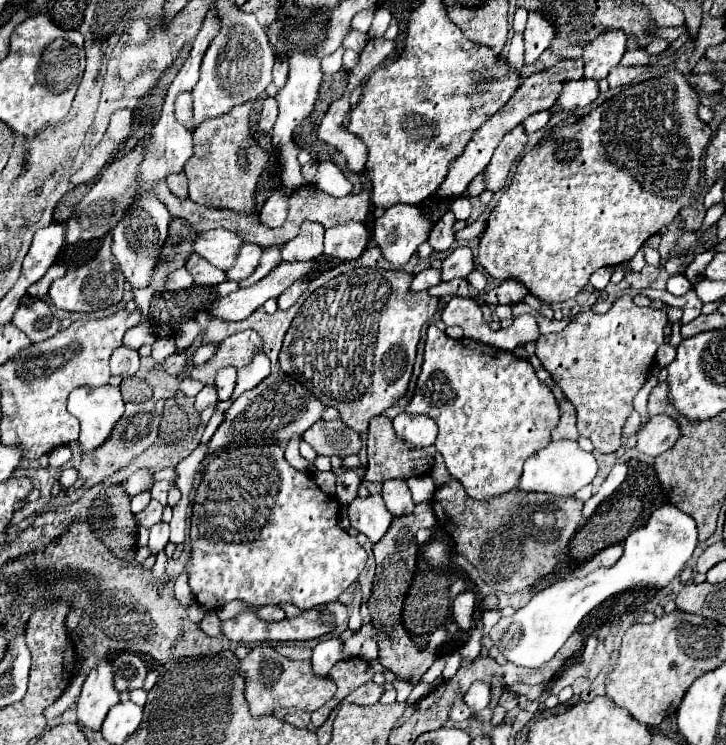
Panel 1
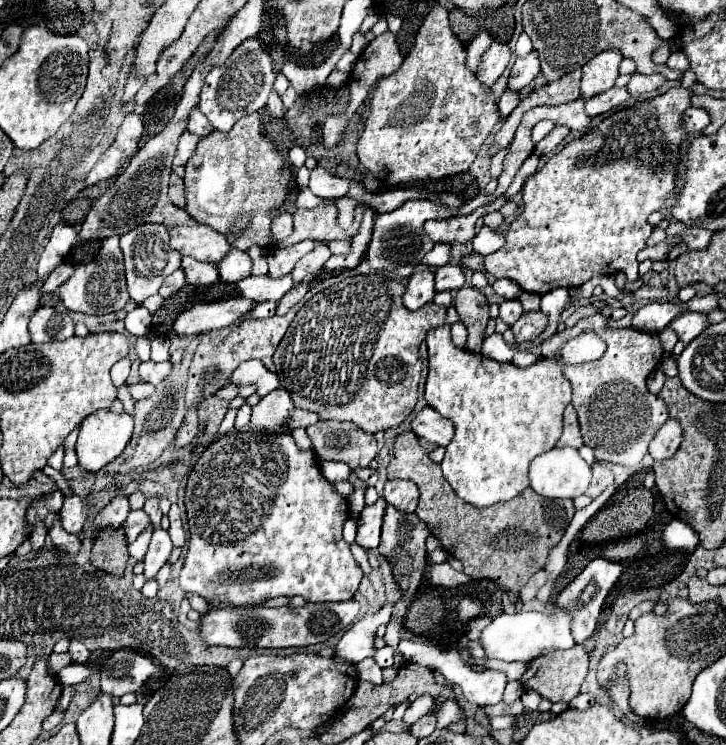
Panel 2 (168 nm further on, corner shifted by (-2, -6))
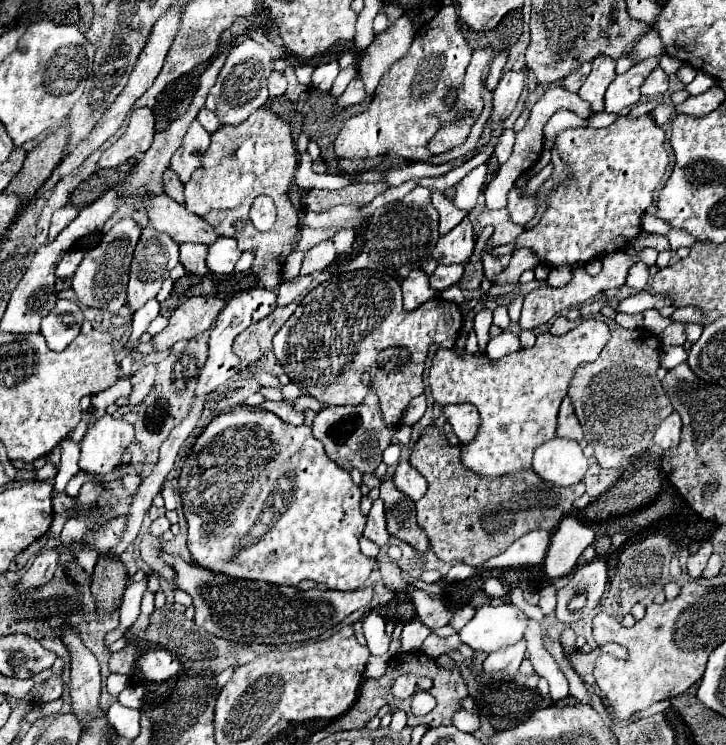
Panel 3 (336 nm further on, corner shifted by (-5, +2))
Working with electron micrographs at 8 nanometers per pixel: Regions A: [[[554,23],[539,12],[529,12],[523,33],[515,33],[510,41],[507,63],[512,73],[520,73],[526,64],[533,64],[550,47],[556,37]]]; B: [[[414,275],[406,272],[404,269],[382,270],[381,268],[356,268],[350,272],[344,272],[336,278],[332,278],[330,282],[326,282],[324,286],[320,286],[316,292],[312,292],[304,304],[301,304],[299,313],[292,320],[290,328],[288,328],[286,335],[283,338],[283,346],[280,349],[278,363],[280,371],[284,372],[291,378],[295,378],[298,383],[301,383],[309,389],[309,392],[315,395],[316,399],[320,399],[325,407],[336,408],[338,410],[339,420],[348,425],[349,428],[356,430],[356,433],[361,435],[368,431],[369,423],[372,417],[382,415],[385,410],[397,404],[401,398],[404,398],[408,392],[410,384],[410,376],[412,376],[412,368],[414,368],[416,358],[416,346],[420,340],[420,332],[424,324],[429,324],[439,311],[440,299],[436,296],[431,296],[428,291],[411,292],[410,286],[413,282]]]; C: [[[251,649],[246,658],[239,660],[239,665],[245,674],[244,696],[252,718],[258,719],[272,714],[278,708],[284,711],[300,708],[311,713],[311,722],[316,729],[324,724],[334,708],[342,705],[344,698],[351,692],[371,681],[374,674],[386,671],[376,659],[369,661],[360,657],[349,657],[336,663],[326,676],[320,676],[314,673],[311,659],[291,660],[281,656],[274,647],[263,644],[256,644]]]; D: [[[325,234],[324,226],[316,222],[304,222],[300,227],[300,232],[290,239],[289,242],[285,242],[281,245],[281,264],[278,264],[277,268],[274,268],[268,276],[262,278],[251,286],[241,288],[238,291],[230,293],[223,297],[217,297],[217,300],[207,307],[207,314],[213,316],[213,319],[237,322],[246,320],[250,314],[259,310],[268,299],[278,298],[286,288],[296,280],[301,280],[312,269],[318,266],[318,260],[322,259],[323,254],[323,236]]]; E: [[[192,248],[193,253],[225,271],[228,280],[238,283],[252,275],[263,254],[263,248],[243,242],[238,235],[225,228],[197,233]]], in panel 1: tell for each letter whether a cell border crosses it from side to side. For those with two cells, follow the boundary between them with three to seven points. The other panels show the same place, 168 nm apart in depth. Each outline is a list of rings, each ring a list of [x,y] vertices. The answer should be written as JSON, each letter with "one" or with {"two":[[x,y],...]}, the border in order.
{"A":{"two":[[523,33],[522,56],[525,63]]},"B":"one","C":{"two":[[327,674],[335,684],[336,690],[330,699],[311,713]]},"D":{"two":[[317,260],[300,260],[283,261]]},"E":{"two":[[243,242],[235,255],[235,262],[228,269],[224,270]]}}

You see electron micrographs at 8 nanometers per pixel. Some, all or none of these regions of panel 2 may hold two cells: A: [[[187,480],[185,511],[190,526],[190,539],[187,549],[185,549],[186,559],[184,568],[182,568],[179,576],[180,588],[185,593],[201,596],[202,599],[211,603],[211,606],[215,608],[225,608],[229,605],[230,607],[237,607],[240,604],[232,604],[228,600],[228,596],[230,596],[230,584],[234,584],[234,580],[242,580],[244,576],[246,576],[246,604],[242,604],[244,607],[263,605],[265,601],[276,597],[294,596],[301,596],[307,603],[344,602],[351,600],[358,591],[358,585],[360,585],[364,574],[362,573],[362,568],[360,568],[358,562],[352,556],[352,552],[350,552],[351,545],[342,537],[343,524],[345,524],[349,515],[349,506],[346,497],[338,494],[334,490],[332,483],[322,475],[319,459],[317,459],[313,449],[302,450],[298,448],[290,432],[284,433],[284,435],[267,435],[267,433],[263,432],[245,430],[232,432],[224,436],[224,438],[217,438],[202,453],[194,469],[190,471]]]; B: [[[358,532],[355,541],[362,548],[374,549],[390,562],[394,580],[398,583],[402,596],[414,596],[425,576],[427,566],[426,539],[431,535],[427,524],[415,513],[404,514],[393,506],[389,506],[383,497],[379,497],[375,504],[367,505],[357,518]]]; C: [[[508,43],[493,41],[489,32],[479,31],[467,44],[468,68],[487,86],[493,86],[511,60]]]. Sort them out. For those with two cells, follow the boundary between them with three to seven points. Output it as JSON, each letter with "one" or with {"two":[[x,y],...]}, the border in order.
{"A":"one","B":{"two":[[388,505],[383,515],[380,540],[377,547]]},"C":{"two":[[493,41],[479,57],[476,73]]}}

